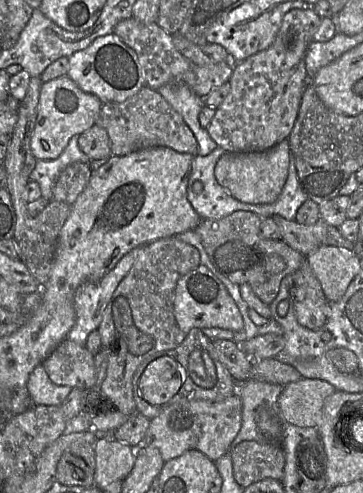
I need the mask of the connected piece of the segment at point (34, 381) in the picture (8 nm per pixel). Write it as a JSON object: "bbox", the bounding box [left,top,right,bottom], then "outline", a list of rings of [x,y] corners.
{"bbox":[28,365,72,406],"outline":[[[38,365],[32,371],[28,379],[28,390],[32,400],[32,406],[61,405],[72,391],[70,386],[59,386],[54,384],[43,365]]]}

